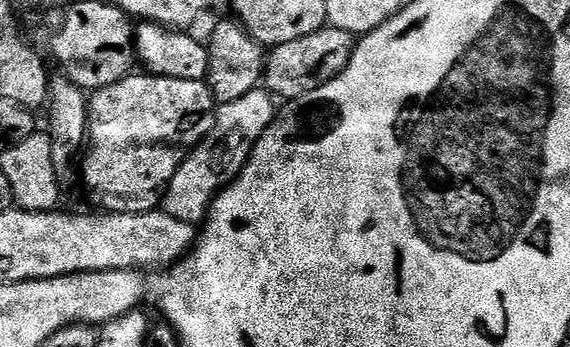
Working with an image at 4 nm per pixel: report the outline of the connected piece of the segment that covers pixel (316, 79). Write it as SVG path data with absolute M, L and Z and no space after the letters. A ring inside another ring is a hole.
M325 26L313 34L305 34L305 38L293 38L293 42L276 44L266 53L262 83L266 91L280 101L301 98L341 74L355 53L356 43L356 33Z

